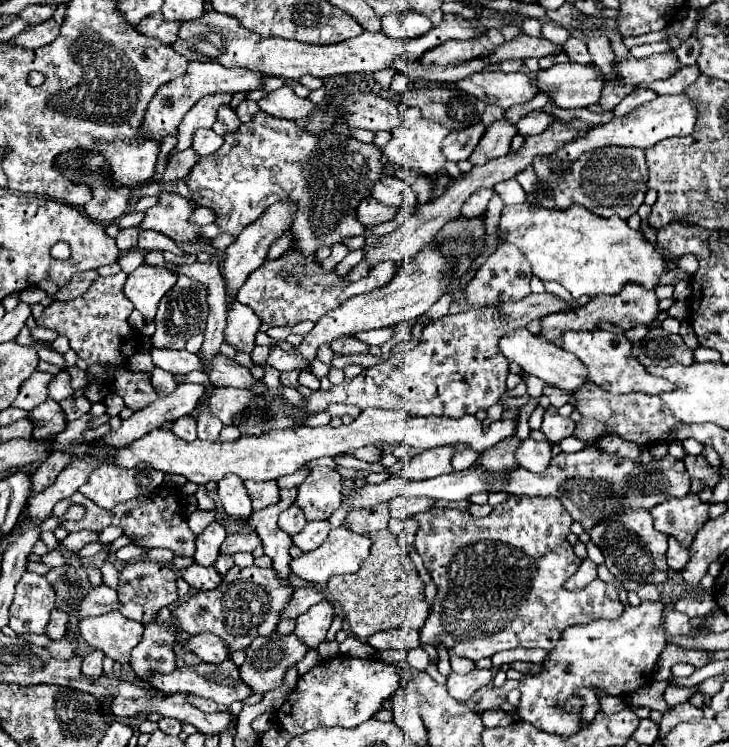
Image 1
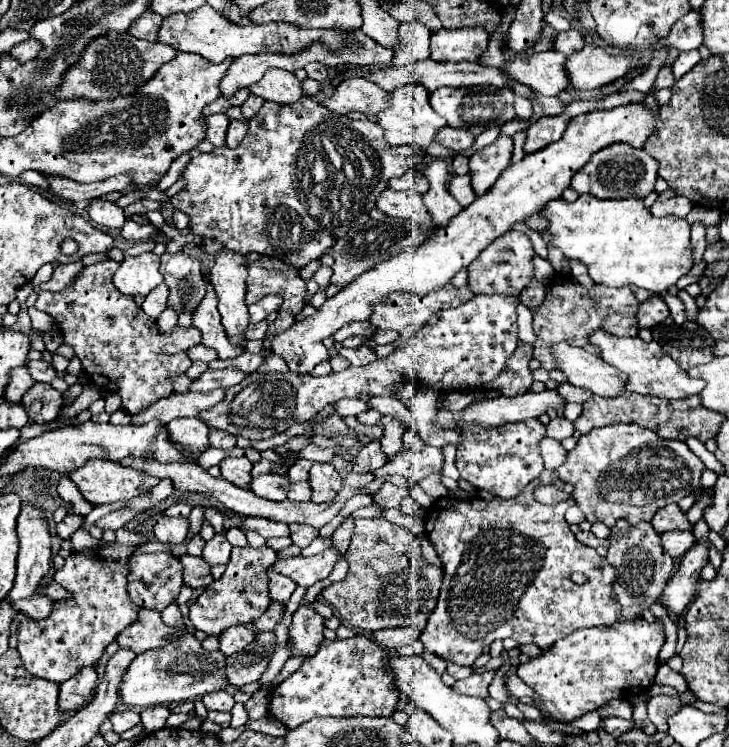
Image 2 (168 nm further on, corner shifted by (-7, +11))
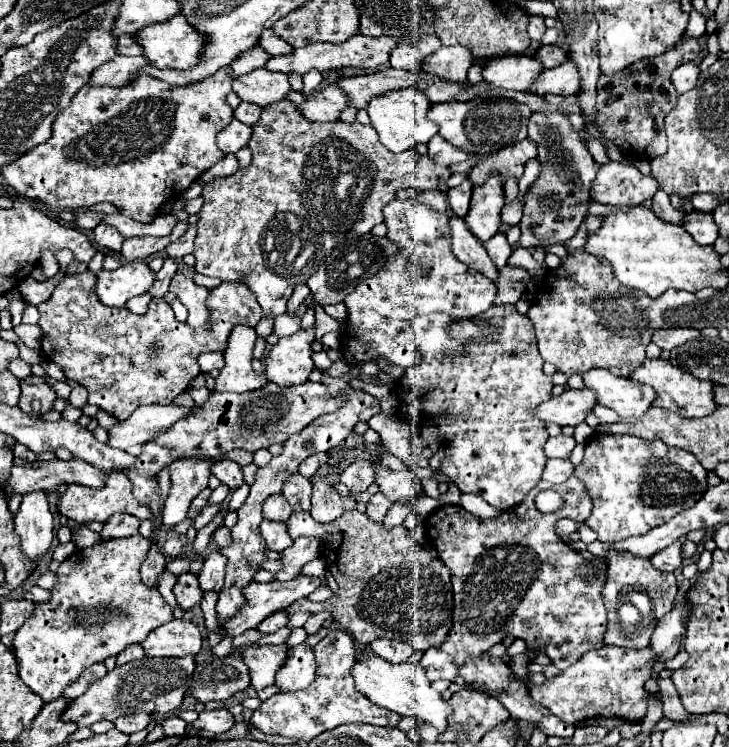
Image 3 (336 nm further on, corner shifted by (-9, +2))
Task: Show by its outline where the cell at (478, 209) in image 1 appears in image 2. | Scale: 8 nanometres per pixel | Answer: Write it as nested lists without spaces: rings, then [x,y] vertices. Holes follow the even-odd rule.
[[[470,174],[466,176],[454,176],[454,180],[450,182],[448,190],[450,194],[460,202],[460,206],[470,206],[474,200],[476,200],[476,192],[472,190],[472,184],[470,184]]]

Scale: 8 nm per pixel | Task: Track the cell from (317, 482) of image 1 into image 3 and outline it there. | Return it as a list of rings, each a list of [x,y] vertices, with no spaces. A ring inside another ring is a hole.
[[[314,477],[312,479],[312,509],[310,515],[318,523],[332,523],[336,517],[340,517],[344,511],[352,509],[354,503],[346,497],[338,495],[338,491],[324,479]]]

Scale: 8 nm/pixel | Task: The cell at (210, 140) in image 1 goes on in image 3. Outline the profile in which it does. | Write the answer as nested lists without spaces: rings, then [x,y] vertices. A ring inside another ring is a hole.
[[[232,119],[232,123],[218,133],[216,143],[218,143],[218,147],[220,147],[222,153],[236,153],[238,149],[242,149],[242,147],[248,145],[250,135],[252,135],[252,127],[240,123],[236,119]]]

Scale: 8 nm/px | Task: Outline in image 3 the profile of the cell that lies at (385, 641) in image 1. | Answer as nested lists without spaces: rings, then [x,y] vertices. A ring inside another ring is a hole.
[[[374,639],[370,643],[370,649],[374,655],[384,657],[390,663],[406,663],[412,655],[412,647],[404,641],[388,641],[388,639]]]

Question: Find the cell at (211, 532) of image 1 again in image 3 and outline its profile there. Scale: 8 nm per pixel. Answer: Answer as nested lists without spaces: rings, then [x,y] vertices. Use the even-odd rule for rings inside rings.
[[[212,551],[206,561],[204,561],[204,567],[200,571],[200,589],[202,591],[218,591],[222,589],[224,585],[224,567],[226,567],[226,561],[224,561],[224,555],[220,555],[218,551]]]

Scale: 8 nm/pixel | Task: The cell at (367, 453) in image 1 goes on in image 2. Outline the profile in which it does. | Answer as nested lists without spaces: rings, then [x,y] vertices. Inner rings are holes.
[[[372,440],[368,442],[356,460],[356,470],[354,472],[374,472],[376,468],[380,468],[382,464],[386,464],[386,454],[380,450],[380,442]]]

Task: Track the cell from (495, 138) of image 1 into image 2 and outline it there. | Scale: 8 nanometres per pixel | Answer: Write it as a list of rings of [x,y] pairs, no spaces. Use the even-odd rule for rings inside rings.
[[[500,134],[490,146],[478,150],[470,158],[470,176],[472,176],[472,188],[480,196],[498,180],[498,176],[504,172],[504,168],[510,164],[512,156],[512,138]]]

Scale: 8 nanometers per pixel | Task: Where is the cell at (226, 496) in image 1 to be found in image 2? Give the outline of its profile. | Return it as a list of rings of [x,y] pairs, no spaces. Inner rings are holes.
[[[242,456],[242,458],[226,458],[226,460],[220,462],[220,468],[222,468],[222,478],[236,484],[238,488],[250,488],[252,464],[250,464],[250,460],[246,456]]]

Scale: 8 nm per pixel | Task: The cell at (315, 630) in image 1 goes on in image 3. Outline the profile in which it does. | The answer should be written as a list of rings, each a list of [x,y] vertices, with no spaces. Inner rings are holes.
[[[300,643],[290,649],[288,665],[276,673],[276,687],[280,693],[290,693],[290,691],[300,691],[308,687],[314,681],[314,649],[308,647],[306,643]]]

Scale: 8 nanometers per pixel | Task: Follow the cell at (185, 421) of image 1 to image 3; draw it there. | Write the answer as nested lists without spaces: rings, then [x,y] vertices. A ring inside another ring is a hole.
[[[176,461],[170,465],[170,493],[164,505],[164,527],[174,527],[188,517],[192,499],[208,487],[212,461]]]

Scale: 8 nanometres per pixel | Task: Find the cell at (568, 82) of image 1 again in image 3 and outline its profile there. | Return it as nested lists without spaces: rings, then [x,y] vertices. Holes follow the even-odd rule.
[[[514,53],[488,59],[482,69],[482,77],[492,87],[526,91],[542,69],[544,67],[540,67],[540,61],[534,57],[528,57],[526,53]]]

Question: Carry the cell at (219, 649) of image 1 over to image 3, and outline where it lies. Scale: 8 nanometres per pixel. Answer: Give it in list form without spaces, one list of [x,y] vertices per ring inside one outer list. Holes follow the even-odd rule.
[[[248,645],[240,651],[240,659],[248,665],[250,679],[252,679],[250,685],[258,691],[268,685],[274,685],[276,671],[288,659],[288,647],[286,645],[262,645],[262,647]]]

